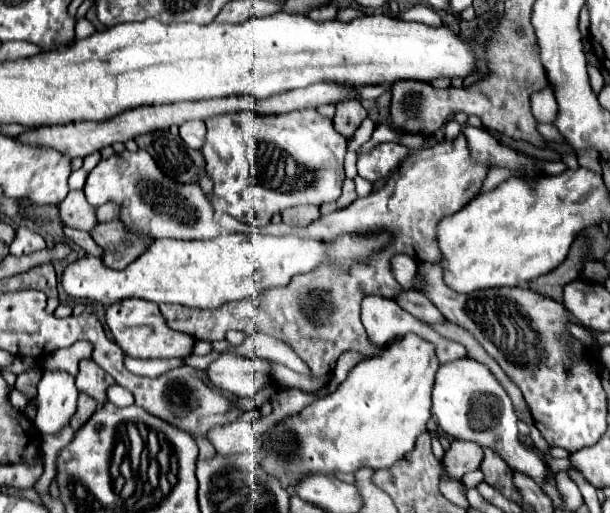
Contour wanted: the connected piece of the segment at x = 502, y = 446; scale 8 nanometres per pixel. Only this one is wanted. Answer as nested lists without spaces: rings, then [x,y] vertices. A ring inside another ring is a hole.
[[[472,358],[440,364],[432,390],[432,416],[448,436],[496,450],[512,470],[526,474],[538,486],[550,480],[550,468],[542,456],[520,444],[512,400],[484,364]]]

